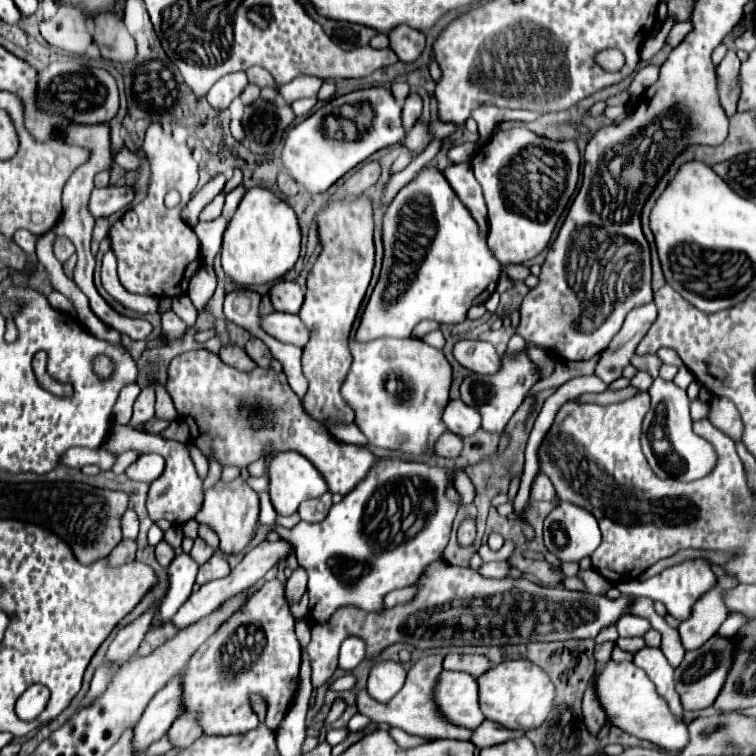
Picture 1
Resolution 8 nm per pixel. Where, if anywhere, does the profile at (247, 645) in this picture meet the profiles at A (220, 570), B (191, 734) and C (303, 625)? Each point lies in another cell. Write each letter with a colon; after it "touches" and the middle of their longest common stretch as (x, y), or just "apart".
A: apart
B: touches (198, 719)
C: touches (298, 640)

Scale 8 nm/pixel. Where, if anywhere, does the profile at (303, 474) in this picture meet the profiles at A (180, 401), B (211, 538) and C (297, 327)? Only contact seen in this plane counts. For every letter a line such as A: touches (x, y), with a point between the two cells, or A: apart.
A: touches (310, 462)
B: apart
C: apart

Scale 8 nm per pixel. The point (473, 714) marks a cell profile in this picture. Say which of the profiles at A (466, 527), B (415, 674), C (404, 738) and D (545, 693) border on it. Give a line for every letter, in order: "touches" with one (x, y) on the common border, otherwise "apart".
A: apart
B: touches (442, 711)
C: apart
D: touches (478, 700)

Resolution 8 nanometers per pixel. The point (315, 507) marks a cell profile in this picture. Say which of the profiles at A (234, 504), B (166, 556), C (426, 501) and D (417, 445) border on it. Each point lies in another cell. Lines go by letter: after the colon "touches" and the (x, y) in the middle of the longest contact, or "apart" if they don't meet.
A: apart
B: apart
C: touches (321, 520)
D: apart

